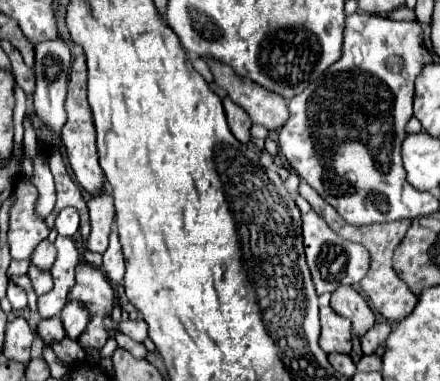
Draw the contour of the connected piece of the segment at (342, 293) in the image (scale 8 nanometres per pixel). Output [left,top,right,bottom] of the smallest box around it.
[331,288,375,362]

